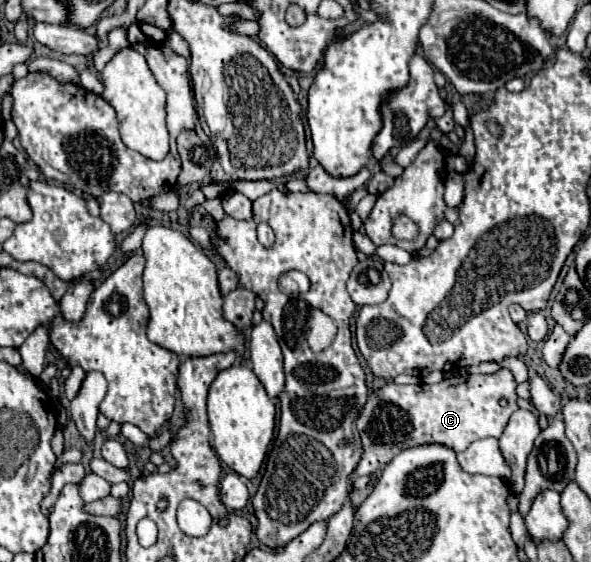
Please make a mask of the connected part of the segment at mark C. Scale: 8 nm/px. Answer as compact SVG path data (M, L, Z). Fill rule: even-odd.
M501 368L495 374L469 374L469 380L463 378L445 378L439 384L415 384L415 386L399 386L395 382L389 382L387 386L375 390L369 398L367 404L363 406L359 418L357 418L357 430L361 436L363 444L363 456L357 464L357 468L351 474L351 482L357 480L363 474L373 474L385 464L393 460L401 450L413 448L413 446L425 446L425 444L443 444L455 452L465 450L473 440L479 438L499 438L507 426L509 416L517 410L517 394L515 394L515 380L513 374L505 368ZM499 398L507 398L509 406L503 408L499 406Z

